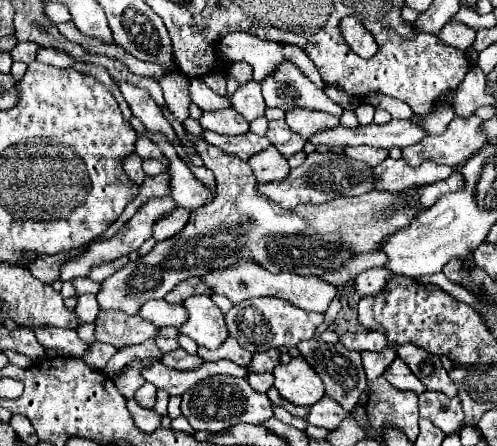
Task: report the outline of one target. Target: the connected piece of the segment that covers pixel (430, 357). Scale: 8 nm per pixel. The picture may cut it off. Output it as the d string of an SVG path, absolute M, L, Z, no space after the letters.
M402 344L396 348L398 356L410 366L410 370L420 378L426 390L444 392L448 398L456 396L456 384L450 380L448 372L444 370L440 356L426 352L414 344Z

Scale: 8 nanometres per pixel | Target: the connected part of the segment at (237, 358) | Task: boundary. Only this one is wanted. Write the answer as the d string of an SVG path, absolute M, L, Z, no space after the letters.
M228 336L226 342L224 342L220 348L216 348L216 350L208 350L208 348L202 348L202 346L200 346L200 348L198 348L198 356L200 356L202 360L206 360L206 362L216 362L216 360L226 358L226 360L236 362L238 366L246 366L248 360L252 358L252 354L250 354L248 350L240 348L240 344L238 344L232 336Z

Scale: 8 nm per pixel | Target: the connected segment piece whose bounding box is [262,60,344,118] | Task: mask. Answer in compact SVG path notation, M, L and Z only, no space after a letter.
M282 60L272 74L268 74L262 82L262 94L268 102L268 108L292 110L292 108L308 108L320 110L334 116L342 116L344 108L332 102L324 90L320 90L314 82L304 76L304 72L292 64L290 60Z

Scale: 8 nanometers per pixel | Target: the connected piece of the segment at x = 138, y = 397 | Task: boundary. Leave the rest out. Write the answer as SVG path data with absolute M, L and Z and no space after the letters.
M146 382L142 388L136 390L134 400L136 400L142 408L152 408L152 404L154 404L154 400L156 400L156 388Z

